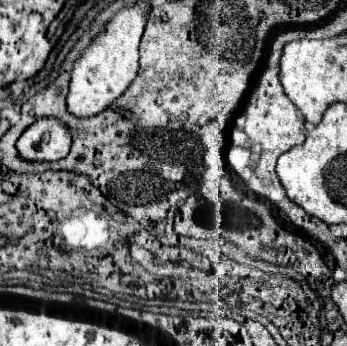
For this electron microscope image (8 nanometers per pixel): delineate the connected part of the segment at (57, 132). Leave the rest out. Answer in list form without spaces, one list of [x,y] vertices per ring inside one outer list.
[[[53,117],[35,121],[17,141],[19,157],[25,161],[59,161],[67,157],[71,133]]]

